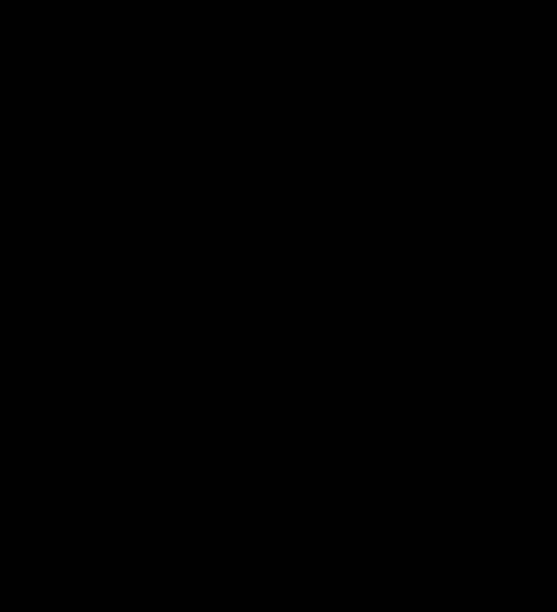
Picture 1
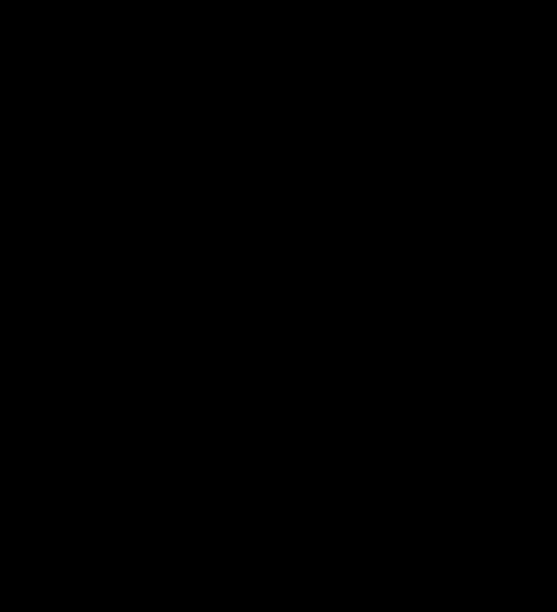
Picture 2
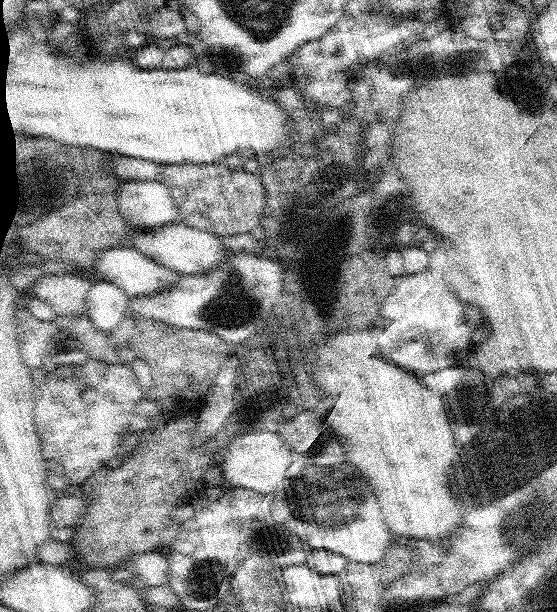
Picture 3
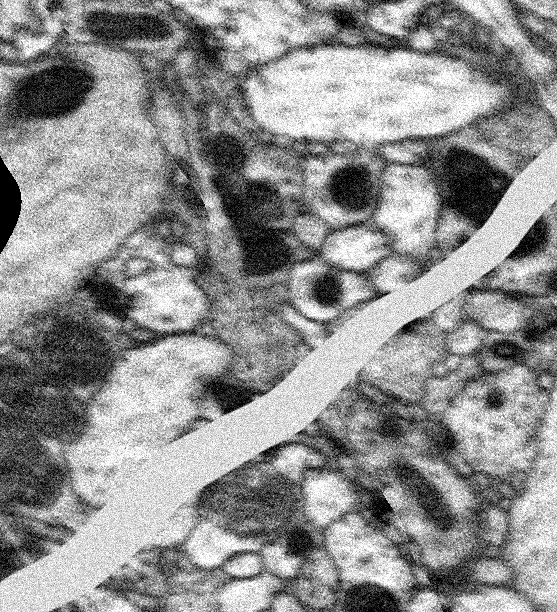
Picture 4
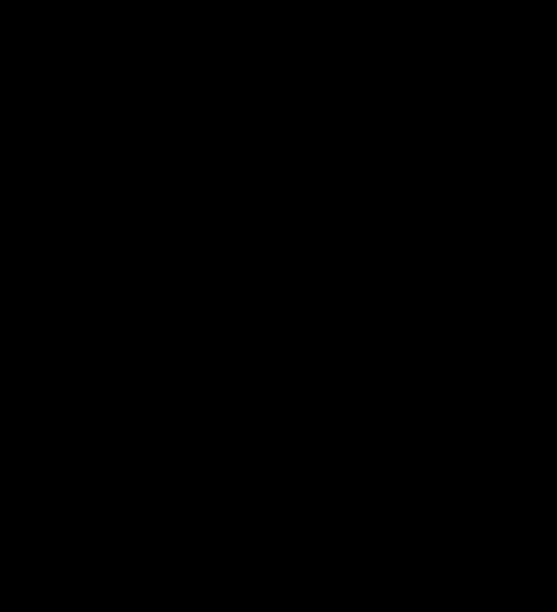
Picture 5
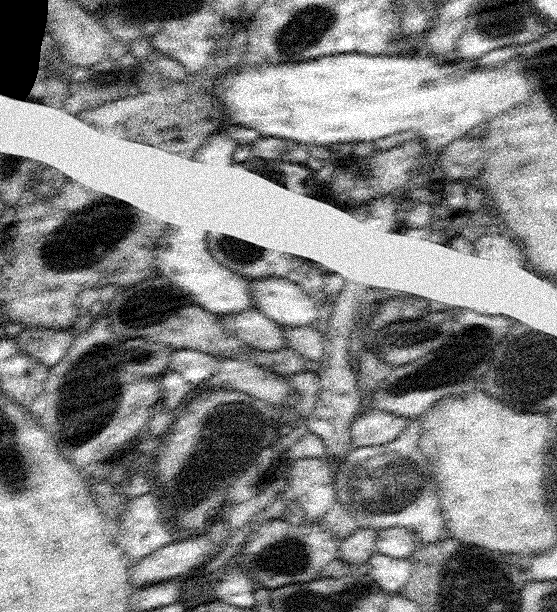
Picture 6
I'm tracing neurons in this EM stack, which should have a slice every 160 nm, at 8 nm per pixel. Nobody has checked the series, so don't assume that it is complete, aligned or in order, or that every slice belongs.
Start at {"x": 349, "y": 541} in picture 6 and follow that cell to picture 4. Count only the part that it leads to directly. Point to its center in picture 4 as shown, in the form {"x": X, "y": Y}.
{"x": 290, "y": 611}

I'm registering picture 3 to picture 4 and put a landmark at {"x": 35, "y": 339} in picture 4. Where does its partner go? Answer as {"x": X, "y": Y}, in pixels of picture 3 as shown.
{"x": 521, "y": 389}

